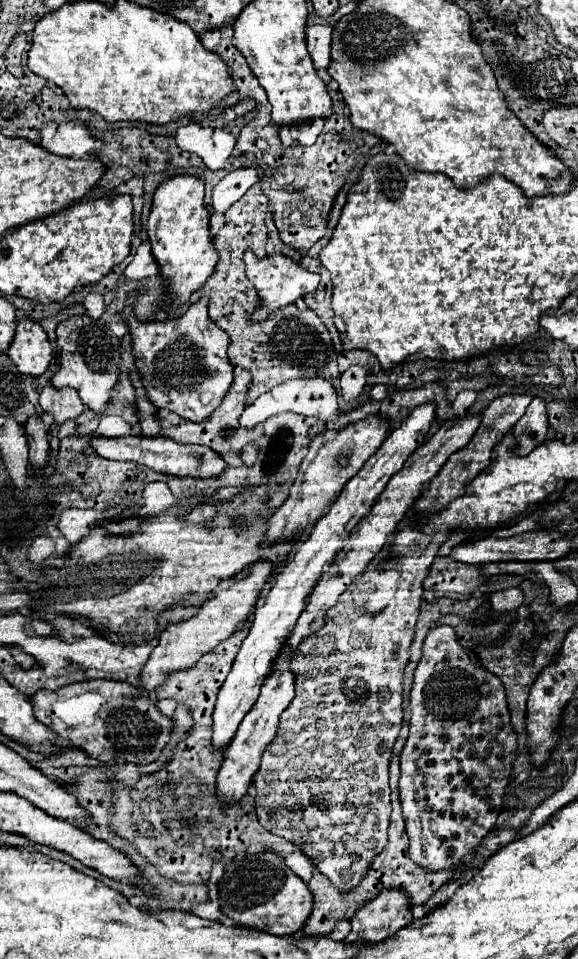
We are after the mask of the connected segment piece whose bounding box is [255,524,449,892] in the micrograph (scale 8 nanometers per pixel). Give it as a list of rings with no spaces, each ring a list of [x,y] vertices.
[[[413,524],[405,526],[403,530],[399,530],[395,534],[395,544],[389,548],[389,554],[403,554],[403,564],[399,562],[397,568],[393,570],[379,570],[377,562],[371,562],[369,568],[359,574],[351,586],[339,596],[337,604],[333,608],[327,610],[325,614],[325,624],[323,628],[319,628],[313,636],[307,636],[305,640],[301,640],[301,644],[289,654],[291,664],[289,670],[295,676],[295,698],[289,704],[289,708],[281,714],[279,720],[279,730],[277,736],[273,738],[273,742],[267,746],[263,760],[261,760],[261,768],[255,776],[255,814],[259,824],[269,830],[275,836],[281,836],[289,842],[293,842],[295,846],[301,848],[301,852],[315,864],[315,868],[329,878],[329,882],[339,890],[339,892],[349,892],[353,888],[357,888],[363,880],[363,876],[367,874],[367,868],[371,866],[373,858],[383,852],[385,844],[387,844],[387,828],[389,828],[389,814],[391,814],[391,800],[389,800],[389,760],[391,760],[391,750],[393,744],[399,736],[399,730],[403,726],[403,672],[405,666],[409,662],[409,648],[413,642],[413,634],[415,634],[415,622],[419,616],[419,604],[421,604],[421,596],[423,596],[423,580],[429,574],[429,566],[433,562],[433,558],[437,556],[439,547],[449,538],[449,534],[423,534],[419,528],[415,528]]]

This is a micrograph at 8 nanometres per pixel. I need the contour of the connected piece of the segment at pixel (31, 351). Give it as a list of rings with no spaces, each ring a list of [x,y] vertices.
[[[21,318],[17,322],[15,338],[7,350],[19,372],[29,376],[41,376],[49,366],[51,352],[51,344],[41,324],[29,318]]]

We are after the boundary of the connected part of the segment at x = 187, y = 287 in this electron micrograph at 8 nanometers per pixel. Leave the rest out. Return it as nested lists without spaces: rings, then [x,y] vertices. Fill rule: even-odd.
[[[173,176],[173,180],[165,180],[165,184],[159,184],[153,196],[153,206],[147,222],[147,234],[153,246],[153,256],[159,262],[163,278],[169,282],[169,294],[171,294],[171,308],[177,308],[179,304],[187,302],[189,296],[205,284],[205,280],[213,274],[215,264],[219,260],[219,254],[213,244],[213,236],[209,232],[209,210],[203,202],[205,194],[205,182],[195,176]]]

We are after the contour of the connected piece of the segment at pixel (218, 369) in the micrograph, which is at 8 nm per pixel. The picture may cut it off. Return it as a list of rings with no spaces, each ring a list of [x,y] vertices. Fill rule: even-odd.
[[[139,290],[129,292],[123,320],[129,324],[133,344],[131,354],[135,358],[135,366],[139,368],[149,402],[155,408],[175,412],[185,420],[203,422],[221,404],[233,382],[233,366],[227,358],[229,336],[217,328],[213,320],[209,320],[209,300],[205,298],[191,304],[179,318],[169,318],[165,322],[143,322],[133,314],[133,302],[137,296]]]

